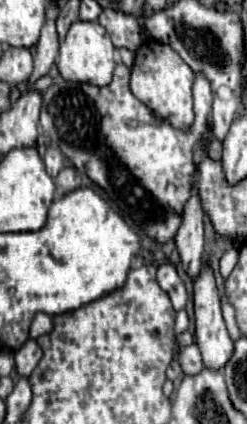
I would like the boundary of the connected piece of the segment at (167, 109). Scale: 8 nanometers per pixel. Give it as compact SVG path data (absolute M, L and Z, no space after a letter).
M146 40L136 50L130 88L132 88L132 94L138 96L154 114L164 118L172 126L186 130L194 122L194 110L192 110L194 76L196 74L192 72L192 68L168 44Z

